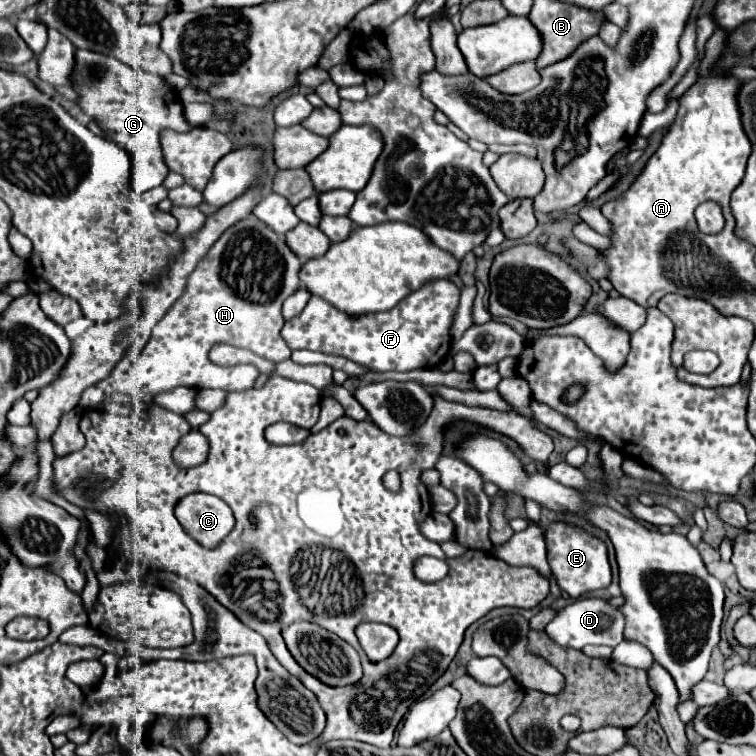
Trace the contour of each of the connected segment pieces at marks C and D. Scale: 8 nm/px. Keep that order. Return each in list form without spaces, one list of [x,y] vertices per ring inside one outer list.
[[[187,494],[175,506],[175,516],[201,546],[215,548],[233,530],[233,512],[217,496]]]
[[[579,598],[573,604],[557,610],[553,620],[545,626],[545,634],[549,634],[551,640],[555,640],[563,648],[575,648],[581,650],[585,644],[605,644],[609,648],[615,648],[623,640],[623,616],[617,608],[609,606],[603,598]]]

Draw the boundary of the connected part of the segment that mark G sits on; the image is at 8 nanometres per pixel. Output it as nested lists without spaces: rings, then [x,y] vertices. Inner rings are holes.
[[[77,50],[71,84],[79,96],[79,108],[89,118],[93,118],[113,142],[117,142],[131,154],[133,190],[141,194],[155,186],[161,186],[169,174],[169,168],[161,156],[159,132],[163,128],[173,128],[177,132],[187,132],[193,128],[183,116],[179,94],[173,92],[165,78],[133,70],[125,62],[119,62],[115,56]]]

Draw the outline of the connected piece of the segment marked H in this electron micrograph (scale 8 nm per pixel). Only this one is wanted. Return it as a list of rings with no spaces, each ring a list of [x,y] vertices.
[[[249,216],[237,224],[233,224],[223,236],[211,246],[209,254],[197,264],[197,268],[187,278],[187,288],[183,296],[167,310],[167,314],[153,326],[151,338],[141,350],[139,358],[133,362],[133,376],[125,386],[119,386],[115,392],[123,392],[133,396],[143,404],[151,404],[151,400],[167,390],[177,386],[187,386],[193,390],[219,388],[223,366],[213,364],[207,354],[209,348],[217,342],[227,342],[239,348],[247,348],[257,356],[263,356],[271,362],[281,362],[291,356],[287,344],[281,338],[281,328],[285,324],[281,316],[281,304],[299,288],[297,272],[301,268],[299,258],[289,250],[285,238],[267,228],[259,218]]]

